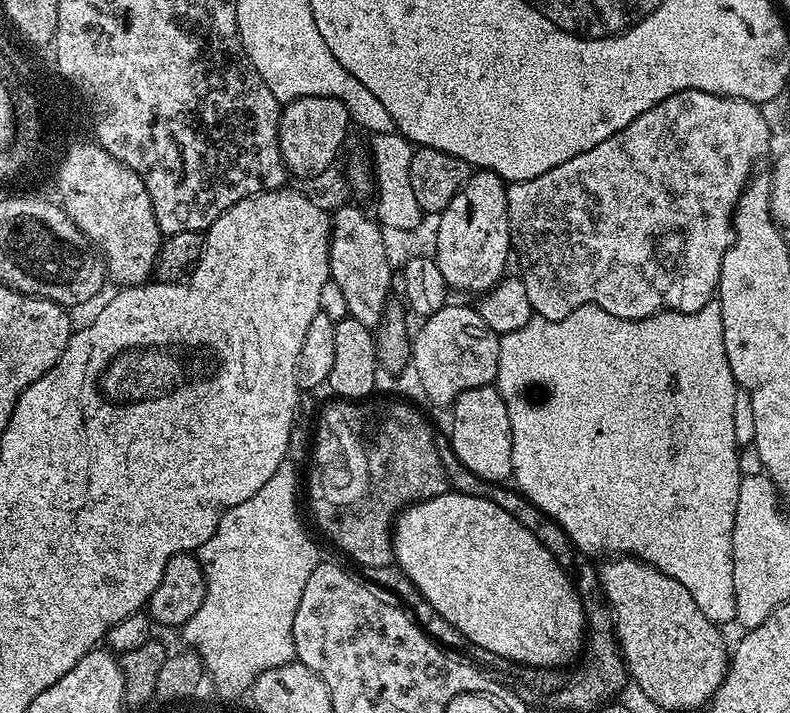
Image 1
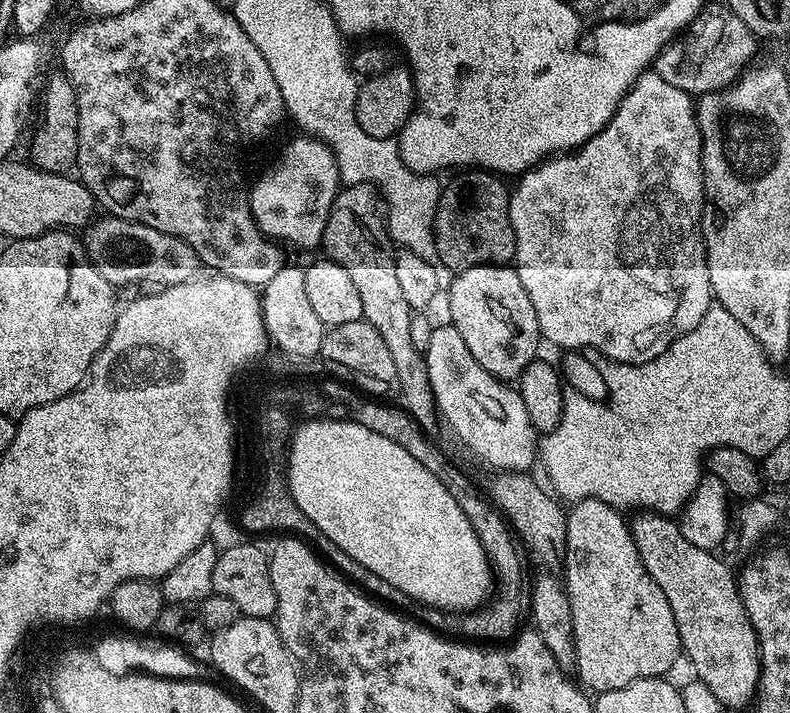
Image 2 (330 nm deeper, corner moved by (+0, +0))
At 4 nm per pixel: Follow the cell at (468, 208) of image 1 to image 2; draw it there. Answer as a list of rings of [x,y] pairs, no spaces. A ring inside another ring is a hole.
[[[479,264],[473,268],[466,269],[465,272],[457,272],[451,277],[450,283],[446,288],[446,296],[448,292],[448,312],[450,322],[458,330],[458,334],[462,334],[462,339],[466,341],[466,346],[470,350],[470,354],[474,354],[474,358],[478,358],[478,366],[482,366],[482,370],[486,370],[490,375],[495,376],[497,380],[505,382],[516,382],[520,375],[527,373],[533,366],[533,361],[537,359],[540,344],[542,345],[542,337],[540,327],[538,326],[538,318],[534,314],[534,302],[530,302],[530,294],[526,294],[526,286],[522,286],[522,282],[518,278],[515,267],[505,266],[503,264]]]

